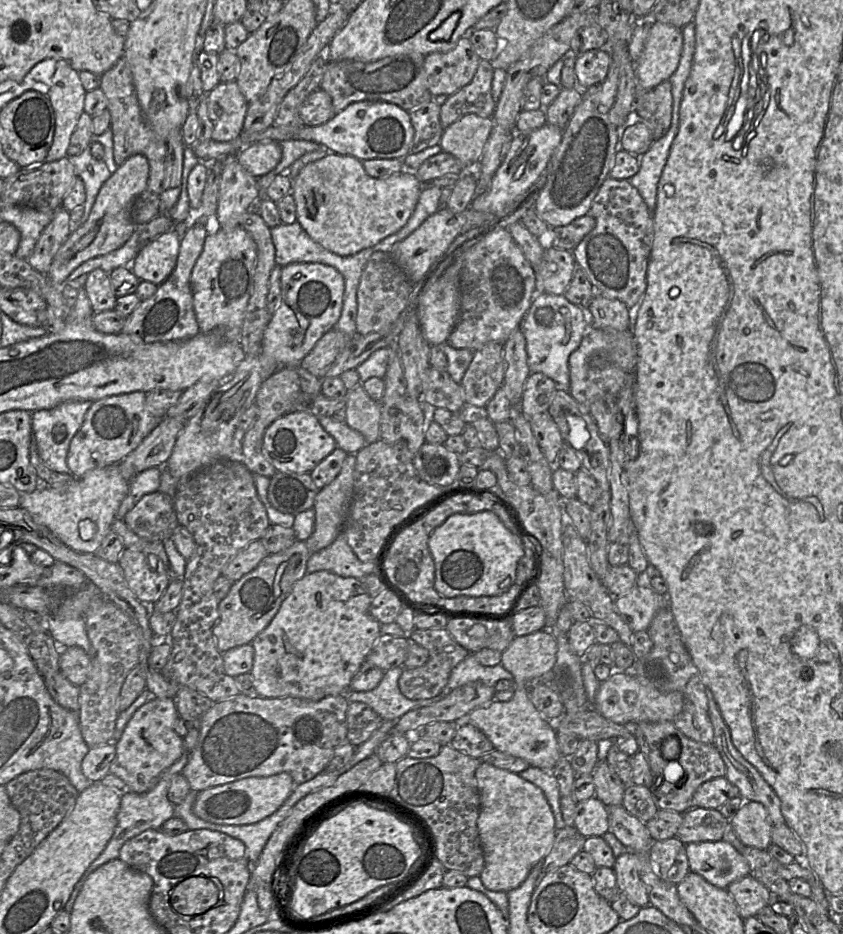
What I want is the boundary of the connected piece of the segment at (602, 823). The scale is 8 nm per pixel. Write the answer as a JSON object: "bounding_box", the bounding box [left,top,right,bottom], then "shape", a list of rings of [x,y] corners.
{"bounding_box":[573,797,608,837],"shape":[[[597,797],[580,801],[573,825],[584,837],[602,837],[608,831],[608,808]]]}

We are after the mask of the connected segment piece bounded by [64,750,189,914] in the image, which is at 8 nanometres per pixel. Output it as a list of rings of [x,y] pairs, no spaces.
[[[182,754],[181,758],[177,760],[172,766],[170,766],[167,770],[165,770],[161,776],[158,778],[154,786],[145,793],[134,793],[131,791],[124,792],[121,794],[121,804],[117,814],[117,825],[114,830],[114,833],[108,842],[107,846],[103,850],[103,852],[96,858],[88,869],[84,872],[80,880],[75,885],[69,900],[64,906],[64,910],[71,914],[74,902],[76,897],[81,890],[83,884],[85,883],[88,876],[95,871],[101,865],[110,862],[112,860],[118,859],[120,849],[124,845],[125,842],[130,840],[131,838],[141,834],[142,832],[150,829],[160,830],[161,826],[171,817],[176,814],[176,807],[169,801],[168,798],[168,790],[171,783],[172,778],[180,774],[184,767],[188,762],[189,754]]]

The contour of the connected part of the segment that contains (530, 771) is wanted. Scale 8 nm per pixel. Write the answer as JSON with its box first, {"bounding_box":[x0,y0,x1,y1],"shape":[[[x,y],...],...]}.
{"bounding_box":[519,767,565,831],"shape":[[[529,767],[520,772],[519,776],[533,783],[543,791],[554,816],[555,829],[556,831],[562,829],[565,823],[560,809],[559,786],[553,776],[553,771],[545,771],[537,767]]]}

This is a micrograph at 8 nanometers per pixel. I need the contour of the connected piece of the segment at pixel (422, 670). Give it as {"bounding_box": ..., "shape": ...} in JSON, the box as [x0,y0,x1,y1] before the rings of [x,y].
{"bounding_box":[398,628,470,700],"shape":[[[414,628],[408,637],[429,652],[427,662],[416,668],[404,668],[398,686],[401,693],[410,700],[424,700],[437,696],[446,686],[451,671],[470,653],[459,645],[446,628],[441,629],[418,629]]]}

